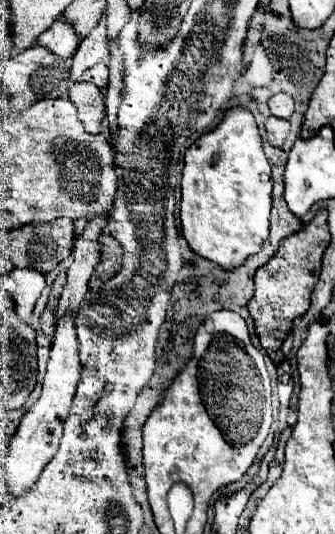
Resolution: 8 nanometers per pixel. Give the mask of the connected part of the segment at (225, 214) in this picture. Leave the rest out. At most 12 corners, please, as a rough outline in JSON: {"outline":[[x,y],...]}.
{"outline":[[253,113],[185,151],[181,227],[235,269],[269,235],[271,167]]}

